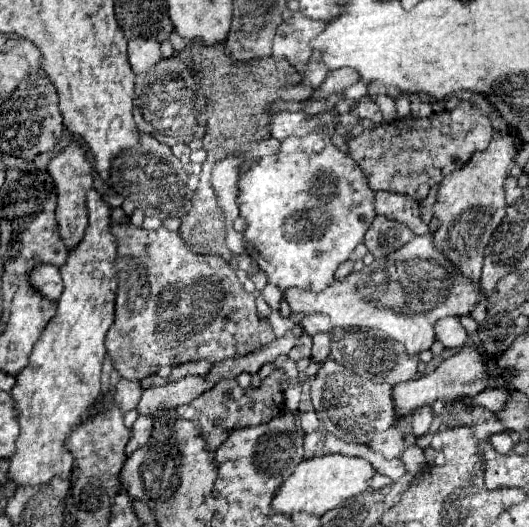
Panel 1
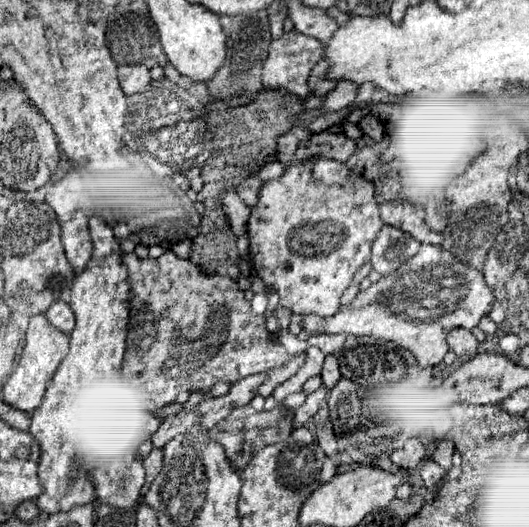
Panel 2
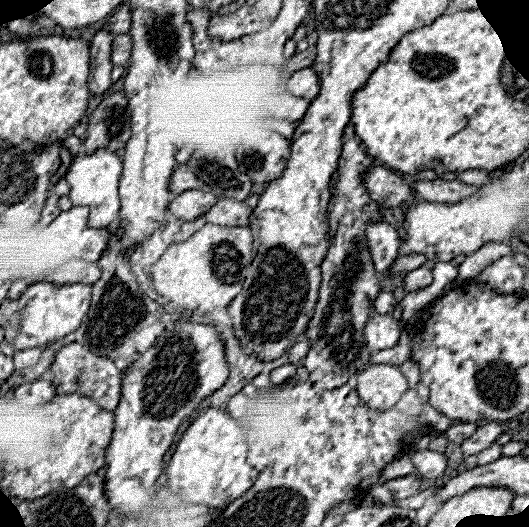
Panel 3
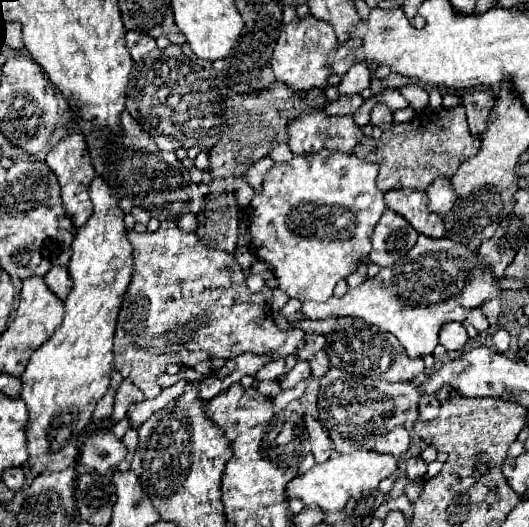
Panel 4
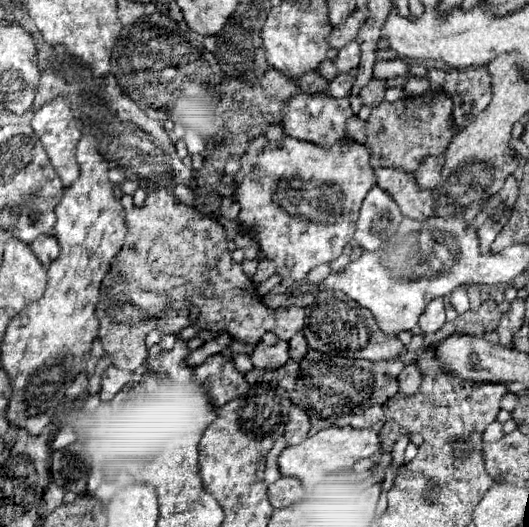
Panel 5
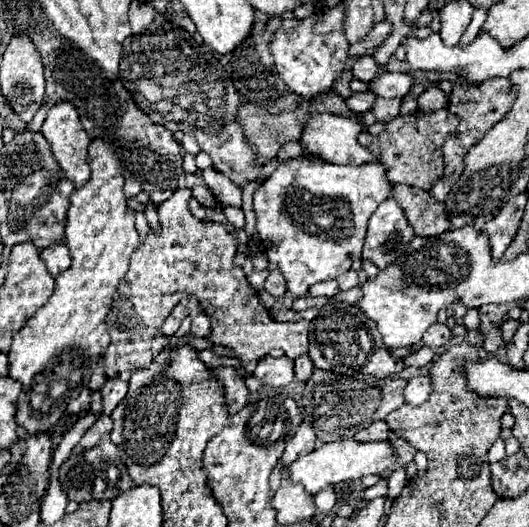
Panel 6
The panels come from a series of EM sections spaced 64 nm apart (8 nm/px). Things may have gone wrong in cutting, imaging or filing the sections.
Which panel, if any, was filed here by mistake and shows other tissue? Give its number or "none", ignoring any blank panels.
3

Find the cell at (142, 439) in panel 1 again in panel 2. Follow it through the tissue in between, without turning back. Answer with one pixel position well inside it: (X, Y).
(152, 464)

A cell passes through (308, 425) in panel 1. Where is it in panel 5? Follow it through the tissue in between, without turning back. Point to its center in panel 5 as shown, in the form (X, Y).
(296, 431)

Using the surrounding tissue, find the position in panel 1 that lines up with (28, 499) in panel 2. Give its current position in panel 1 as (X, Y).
(9, 462)

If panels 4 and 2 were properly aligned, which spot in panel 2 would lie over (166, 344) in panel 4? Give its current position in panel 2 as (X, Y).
(177, 370)

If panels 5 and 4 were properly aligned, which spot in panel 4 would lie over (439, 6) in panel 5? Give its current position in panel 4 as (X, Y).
(449, 25)

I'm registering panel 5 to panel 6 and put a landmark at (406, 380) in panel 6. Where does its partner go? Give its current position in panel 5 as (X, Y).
(402, 365)

